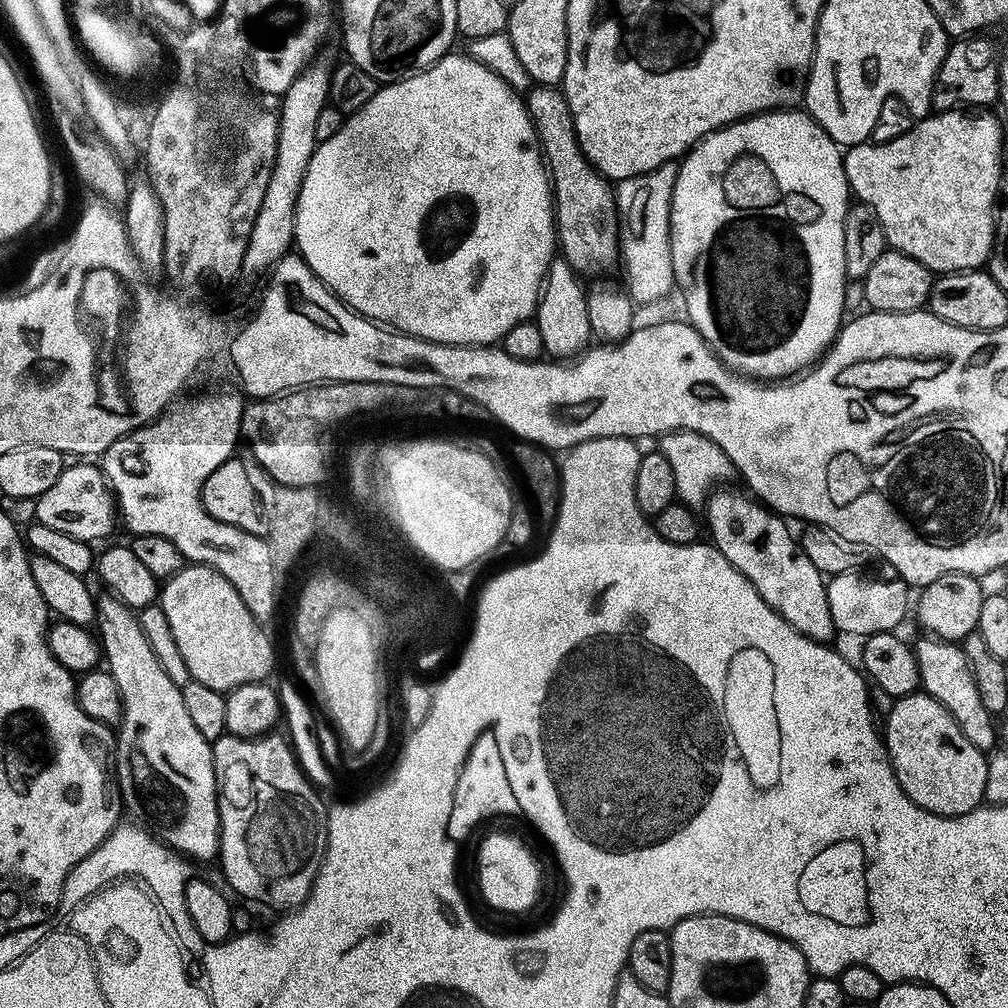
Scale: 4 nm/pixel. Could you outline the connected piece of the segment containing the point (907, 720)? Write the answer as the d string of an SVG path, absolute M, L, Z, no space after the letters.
M923 690L901 696L893 704L886 712L882 739L900 789L919 808L939 816L961 816L981 807L989 757L962 734L946 706Z

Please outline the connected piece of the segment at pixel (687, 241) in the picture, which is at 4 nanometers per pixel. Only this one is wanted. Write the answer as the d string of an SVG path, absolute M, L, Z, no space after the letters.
M773 110L770 112L762 112L759 116L750 116L743 120L736 121L735 124L729 124L720 128L716 132L704 137L697 142L696 145L679 161L676 170L676 185L672 187L672 213L670 214L670 234L672 235L672 265L674 266L674 274L676 275L675 283L678 285L678 292L684 295L684 308L688 311L686 315L687 323L699 325L701 329L707 330L710 335L707 337L708 345L714 350L714 354L720 359L733 356L736 361L731 361L730 367L733 372L738 372L742 376L749 378L759 378L764 382L776 382L781 378L792 378L797 374L803 373L805 370L811 369L813 365L819 361L832 346L832 341L836 339L837 332L842 327L844 316L844 283L849 283L849 277L846 270L846 254L844 253L844 244L846 241L846 221L848 216L848 200L850 201L850 189L848 187L848 179L844 173L844 158L842 155L841 145L835 144L832 139L822 130L822 126L818 126L816 121L808 115L807 111L799 110Z

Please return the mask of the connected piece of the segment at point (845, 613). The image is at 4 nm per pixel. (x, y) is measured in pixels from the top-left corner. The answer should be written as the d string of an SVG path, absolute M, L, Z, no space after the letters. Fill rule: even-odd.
M843 572L831 577L827 581L828 601L830 602L830 614L836 623L837 633L849 632L852 636L867 638L879 632L896 632L899 624L903 622L904 615L909 615L910 600L908 604L909 585L899 578L892 580L863 580L856 572Z

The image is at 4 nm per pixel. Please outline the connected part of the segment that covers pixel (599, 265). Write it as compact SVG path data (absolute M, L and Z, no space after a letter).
M536 84L528 96L526 92L526 107L550 177L556 238L563 259L584 278L604 276L615 268L617 271L622 260L620 207L616 204L616 194L608 177L582 154L568 99L559 87Z

